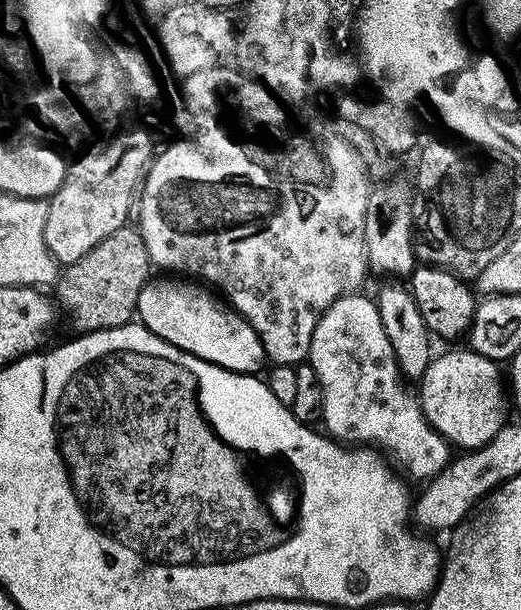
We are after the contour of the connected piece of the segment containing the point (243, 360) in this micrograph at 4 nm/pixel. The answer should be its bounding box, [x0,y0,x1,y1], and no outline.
[136,283,266,374]

